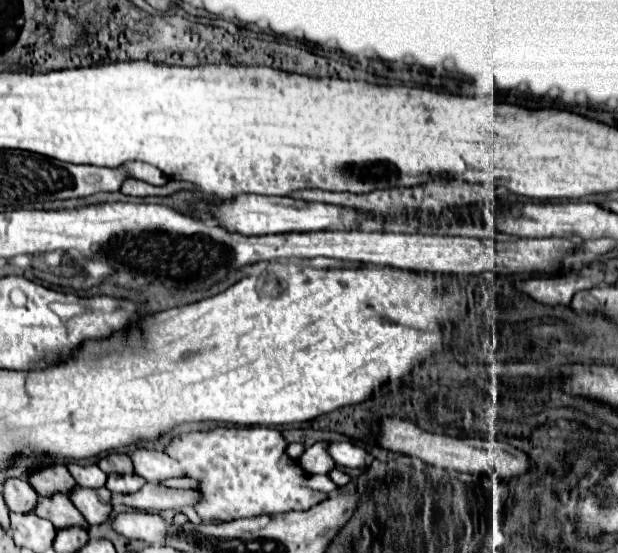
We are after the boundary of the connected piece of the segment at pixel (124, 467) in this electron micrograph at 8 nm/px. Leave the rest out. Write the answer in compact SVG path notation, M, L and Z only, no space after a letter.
M110 453L110 457L104 457L98 461L98 467L104 471L104 473L118 473L118 475L132 475L134 473L134 465L132 465L132 459L128 455L122 455L122 453Z

